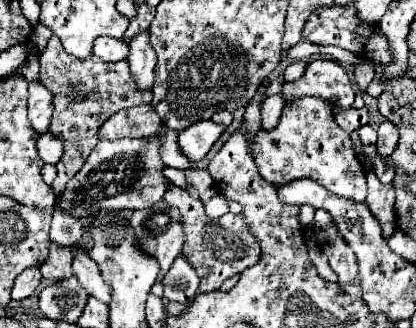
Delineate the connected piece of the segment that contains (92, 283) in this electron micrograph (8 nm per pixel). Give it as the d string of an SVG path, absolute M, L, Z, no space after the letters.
M77 254L75 256L75 260L73 260L73 274L79 280L79 284L89 292L89 296L109 304L111 292L105 292L105 290L109 290L109 284L101 278L99 266L87 254Z

